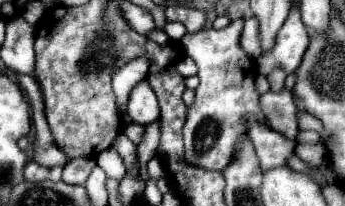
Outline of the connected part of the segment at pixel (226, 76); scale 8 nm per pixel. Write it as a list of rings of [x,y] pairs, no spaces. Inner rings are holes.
[[[235,19],[231,21],[229,27],[217,31],[217,29],[203,29],[195,35],[183,35],[181,45],[185,55],[189,55],[197,67],[199,67],[199,87],[195,89],[197,97],[195,103],[189,107],[187,113],[187,123],[183,127],[183,137],[185,137],[185,161],[191,165],[199,165],[205,169],[213,169],[213,171],[223,171],[231,159],[235,159],[237,151],[241,149],[241,143],[245,139],[249,139],[249,123],[247,123],[247,115],[253,115],[261,125],[267,125],[267,119],[261,111],[259,105],[259,93],[255,87],[255,75],[257,73],[257,63],[253,57],[249,57],[243,47],[241,47],[241,33],[243,33],[243,23],[245,19]]]

